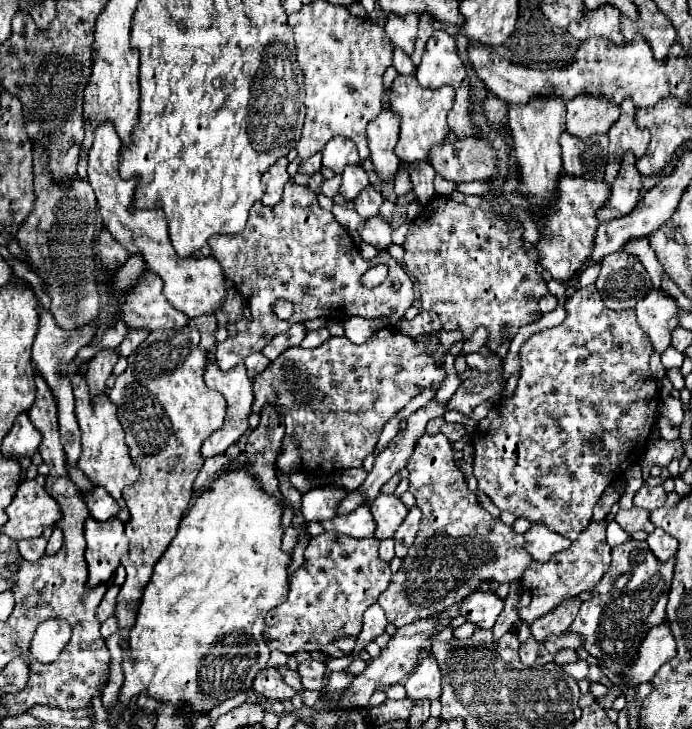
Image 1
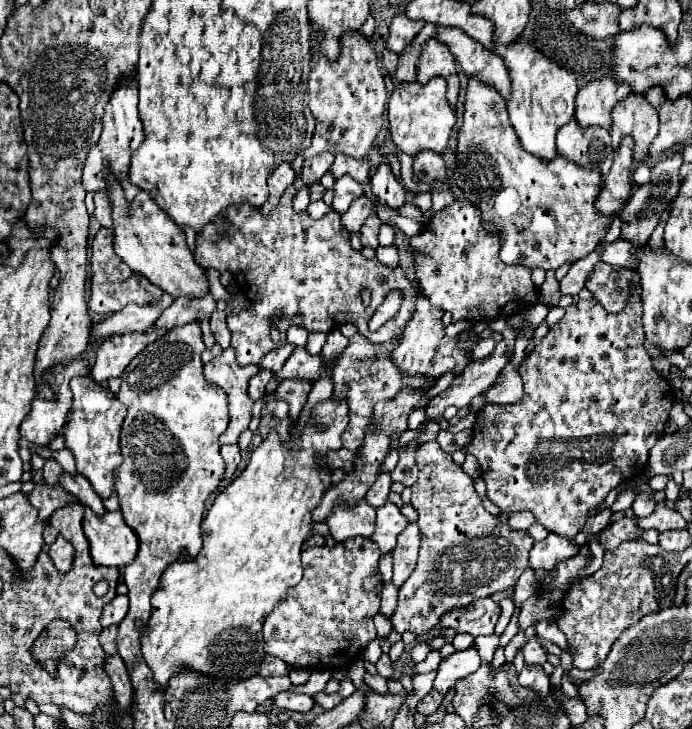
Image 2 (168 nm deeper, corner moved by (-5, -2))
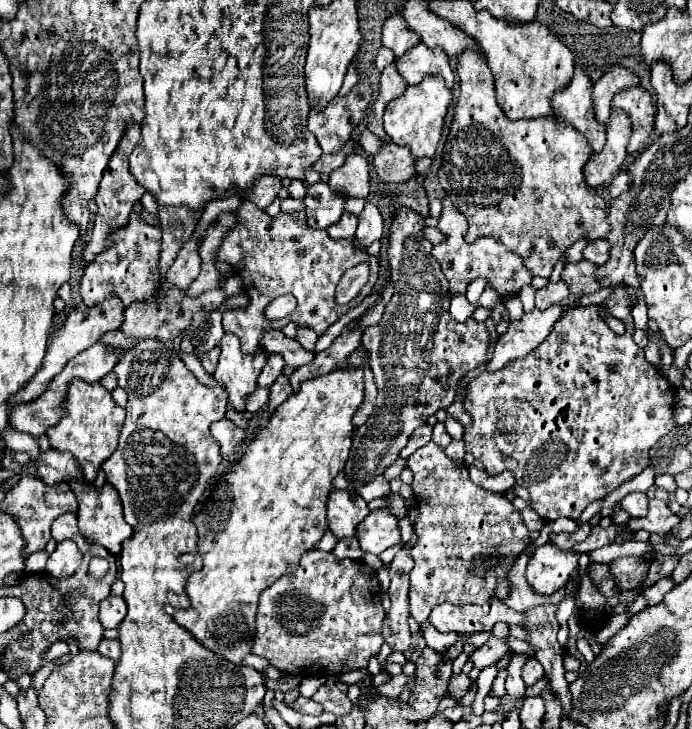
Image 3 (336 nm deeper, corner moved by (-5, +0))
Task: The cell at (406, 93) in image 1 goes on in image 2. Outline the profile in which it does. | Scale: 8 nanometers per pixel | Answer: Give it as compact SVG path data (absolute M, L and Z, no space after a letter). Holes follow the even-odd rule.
M442 77L430 79L426 85L420 83L400 83L396 85L388 101L388 121L390 135L396 147L408 155L416 155L422 149L444 153L448 135L456 123L456 111L446 99L446 81Z

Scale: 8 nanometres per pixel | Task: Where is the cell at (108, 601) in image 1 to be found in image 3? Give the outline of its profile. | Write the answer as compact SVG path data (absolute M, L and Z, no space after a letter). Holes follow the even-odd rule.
M110 595L102 601L102 605L100 605L100 623L106 629L118 627L122 623L124 615L126 615L126 601L122 597Z

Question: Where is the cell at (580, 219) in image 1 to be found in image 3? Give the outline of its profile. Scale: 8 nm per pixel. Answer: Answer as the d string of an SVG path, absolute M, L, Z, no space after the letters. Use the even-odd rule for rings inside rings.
M464 51L456 71L462 93L458 97L456 115L442 153L442 167L438 171L440 185L468 219L468 241L478 237L494 237L512 253L520 255L532 275L550 277L552 267L572 243L578 239L606 239L612 231L604 199L584 183L584 165L590 161L592 149L580 131L566 123L558 123L554 117L538 119L538 123L508 121L496 103L494 77L478 53Z

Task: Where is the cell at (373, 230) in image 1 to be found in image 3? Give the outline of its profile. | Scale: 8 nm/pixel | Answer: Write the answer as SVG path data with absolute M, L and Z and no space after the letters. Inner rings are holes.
M366 203L364 211L358 215L358 229L356 229L356 239L368 247L372 241L380 239L384 231L382 215L378 209L372 207L372 203Z

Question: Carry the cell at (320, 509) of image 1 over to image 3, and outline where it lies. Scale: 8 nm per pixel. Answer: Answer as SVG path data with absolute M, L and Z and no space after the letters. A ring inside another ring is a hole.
M402 207L394 213L392 225L390 225L390 271L392 271L392 285L394 295L390 303L386 305L386 311L374 327L368 327L362 335L362 345L368 349L370 355L370 367L374 371L374 381L378 385L378 399L376 399L376 411L368 417L366 425L358 427L354 433L354 443L350 449L350 459L344 467L346 477L356 477L356 487L374 481L378 475L384 473L386 467L390 467L396 459L400 449L406 445L408 437L418 425L424 425L430 415L434 415L440 407L448 407L454 401L456 395L456 383L458 379L480 367L486 361L488 345L490 345L490 333L484 323L478 323L474 319L468 319L464 323L456 323L450 313L450 301L448 301L448 281L438 265L438 261L432 257L432 243L422 237L422 217L414 213L408 207Z

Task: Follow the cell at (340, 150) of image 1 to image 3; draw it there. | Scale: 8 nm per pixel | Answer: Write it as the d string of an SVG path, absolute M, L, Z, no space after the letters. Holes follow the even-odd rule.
M350 153L338 169L330 173L330 187L344 191L348 197L368 197L370 191L370 163L366 157Z

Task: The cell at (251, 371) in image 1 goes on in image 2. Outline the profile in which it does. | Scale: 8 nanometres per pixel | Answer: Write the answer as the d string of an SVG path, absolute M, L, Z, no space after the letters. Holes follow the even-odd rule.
M260 371L256 377L250 379L250 387L248 387L248 395L252 401L258 401L264 397L266 393L266 385L268 381L272 379L272 373L270 371Z

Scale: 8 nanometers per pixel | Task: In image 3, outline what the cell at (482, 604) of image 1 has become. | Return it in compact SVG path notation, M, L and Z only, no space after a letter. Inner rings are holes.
M490 599L486 605L438 605L434 613L430 613L430 623L440 631L458 631L458 633L472 633L472 631L490 631L498 621L510 625L524 625L526 615L506 607L500 599Z

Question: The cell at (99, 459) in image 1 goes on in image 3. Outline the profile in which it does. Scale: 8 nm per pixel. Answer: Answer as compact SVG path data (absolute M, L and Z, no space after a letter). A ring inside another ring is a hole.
M74 379L68 385L66 397L66 415L60 419L58 425L46 431L50 445L60 453L70 453L80 463L86 481L94 483L100 465L116 451L118 435L124 425L126 411L114 403L110 391L106 391L100 383L86 383L82 379Z

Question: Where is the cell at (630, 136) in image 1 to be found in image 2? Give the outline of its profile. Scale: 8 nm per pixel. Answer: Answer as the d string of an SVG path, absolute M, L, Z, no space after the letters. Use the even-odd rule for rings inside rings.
M630 93L622 103L618 103L618 107L614 107L610 135L614 149L624 135L632 135L635 142L633 159L642 162L648 155L650 143L658 135L658 113L650 107L644 95Z

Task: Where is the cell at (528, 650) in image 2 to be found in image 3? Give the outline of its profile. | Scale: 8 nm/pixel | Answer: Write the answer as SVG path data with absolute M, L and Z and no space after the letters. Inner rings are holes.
M528 657L526 665L522 667L522 679L524 679L524 683L530 687L530 685L534 685L542 675L544 675L544 669L542 669L542 665L536 661L536 657Z

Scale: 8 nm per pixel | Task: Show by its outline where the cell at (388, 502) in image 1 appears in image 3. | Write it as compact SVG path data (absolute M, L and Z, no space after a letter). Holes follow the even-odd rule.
M386 507L374 509L360 525L356 533L360 541L360 549L380 555L390 545L400 543L398 517L394 517Z

